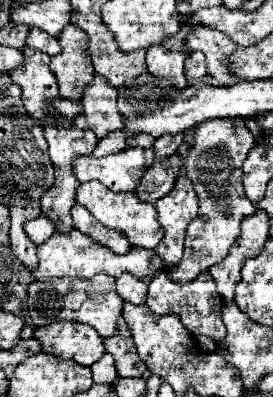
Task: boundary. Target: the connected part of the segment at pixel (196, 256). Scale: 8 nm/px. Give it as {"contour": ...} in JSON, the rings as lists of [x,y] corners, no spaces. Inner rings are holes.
{"contour":[[[213,118],[195,130],[193,144],[183,160],[183,168],[195,184],[195,192],[199,196],[199,214],[187,228],[183,260],[167,270],[167,276],[173,282],[187,284],[201,272],[209,270],[213,262],[225,258],[239,234],[241,220],[255,212],[255,206],[247,200],[241,184],[241,164],[253,144],[253,134],[249,128],[245,128],[245,124],[239,126],[237,118]]]}

